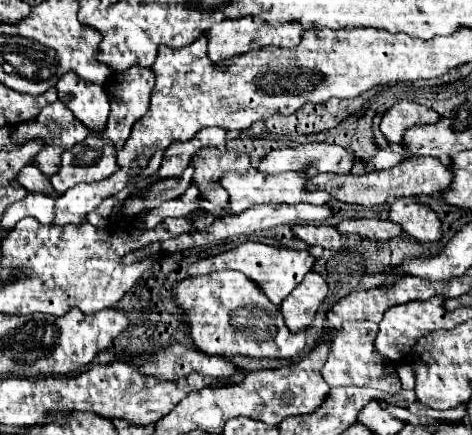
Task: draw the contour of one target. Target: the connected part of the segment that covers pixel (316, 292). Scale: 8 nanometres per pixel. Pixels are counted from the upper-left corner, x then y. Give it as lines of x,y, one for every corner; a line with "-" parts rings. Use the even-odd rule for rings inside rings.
309,273
291,295
281,303
281,313
289,331
307,331
317,317
317,309
327,295
327,283
321,275

